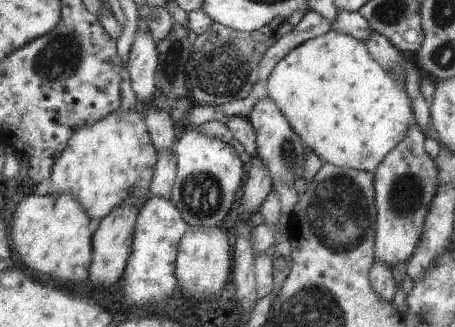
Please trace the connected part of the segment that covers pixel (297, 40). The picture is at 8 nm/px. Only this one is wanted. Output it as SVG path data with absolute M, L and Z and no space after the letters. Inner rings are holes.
M308 10L300 22L286 36L280 38L274 46L266 51L264 58L258 64L258 68L255 68L256 80L268 78L274 66L286 54L290 54L294 48L298 48L300 44L304 44L307 40L326 34L330 29L332 29L332 25L329 20L320 16L316 11Z

